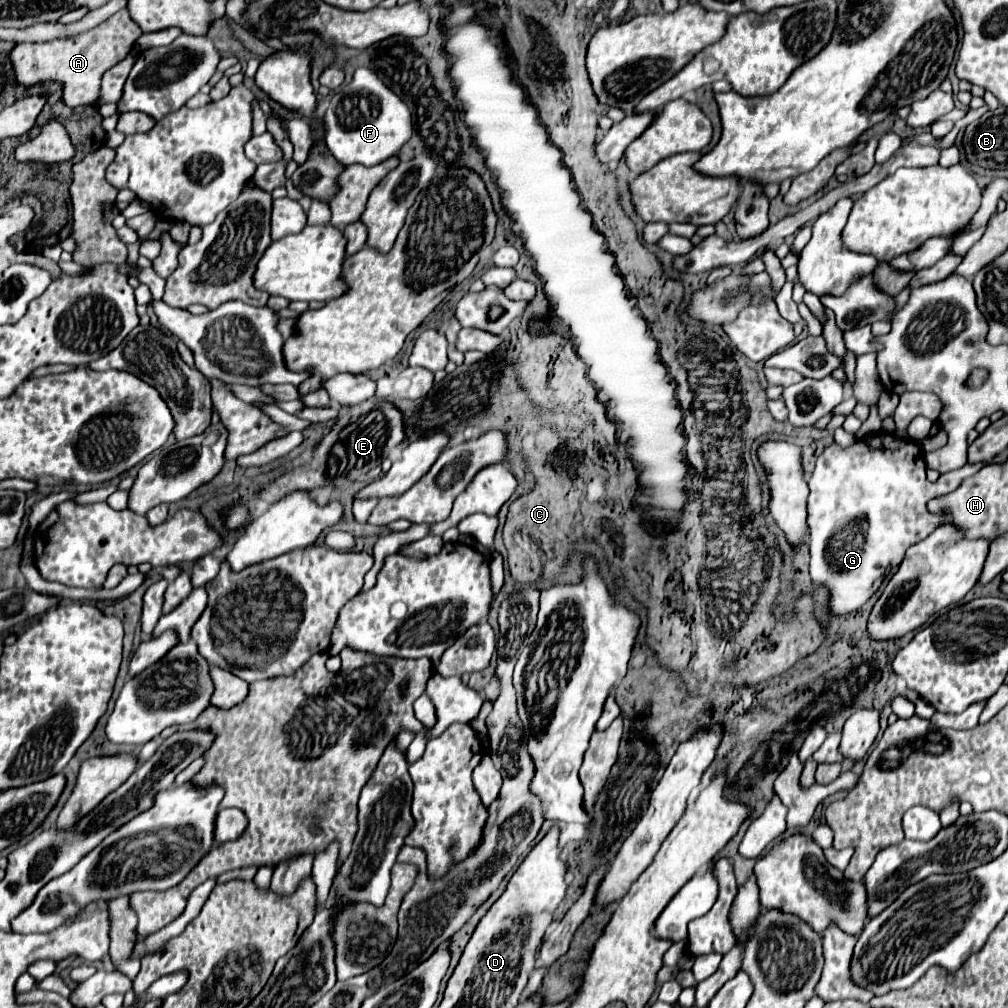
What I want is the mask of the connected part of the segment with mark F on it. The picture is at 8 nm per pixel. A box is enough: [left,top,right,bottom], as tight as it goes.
[323,67,413,165]

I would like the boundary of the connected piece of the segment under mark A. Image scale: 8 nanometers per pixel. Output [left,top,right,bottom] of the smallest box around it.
[11,9,141,107]

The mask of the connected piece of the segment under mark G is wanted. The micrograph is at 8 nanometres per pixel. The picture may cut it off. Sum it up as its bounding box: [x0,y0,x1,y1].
[809,433,985,617]

